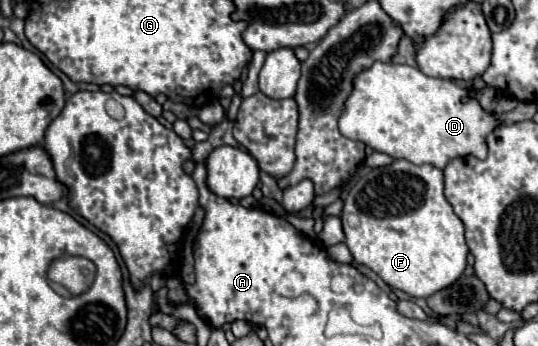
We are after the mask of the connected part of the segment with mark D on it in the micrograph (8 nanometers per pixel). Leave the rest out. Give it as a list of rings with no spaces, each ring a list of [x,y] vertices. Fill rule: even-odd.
[[[377,61],[359,73],[353,85],[355,89],[339,119],[339,131],[393,159],[407,159],[417,165],[429,163],[441,169],[457,157],[473,155],[485,159],[485,139],[501,125],[501,117],[485,111],[469,87],[461,87],[449,79],[429,77],[409,65]]]

